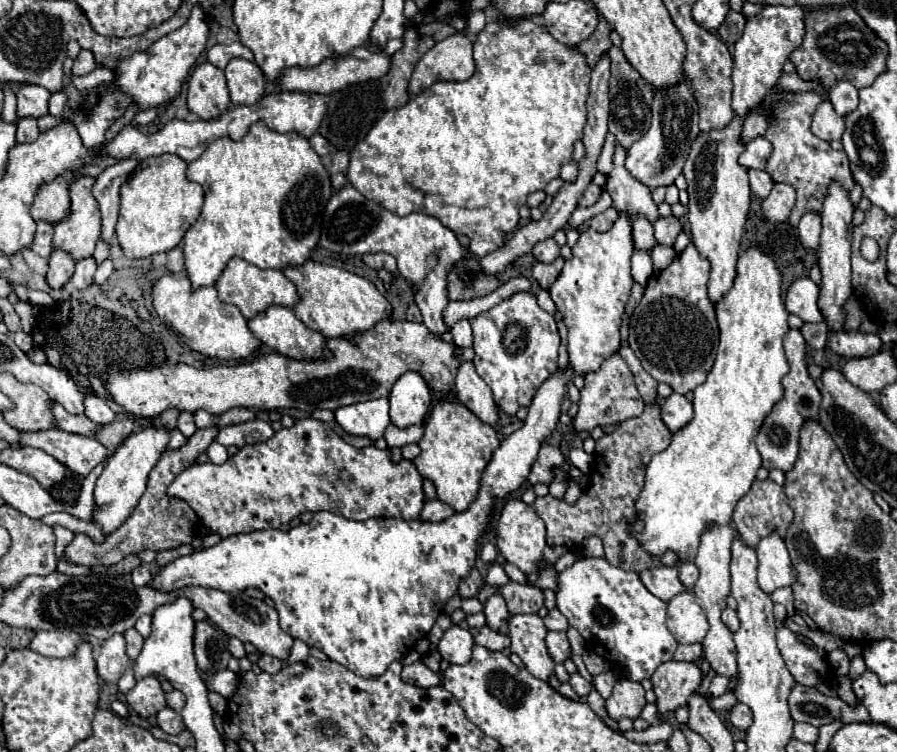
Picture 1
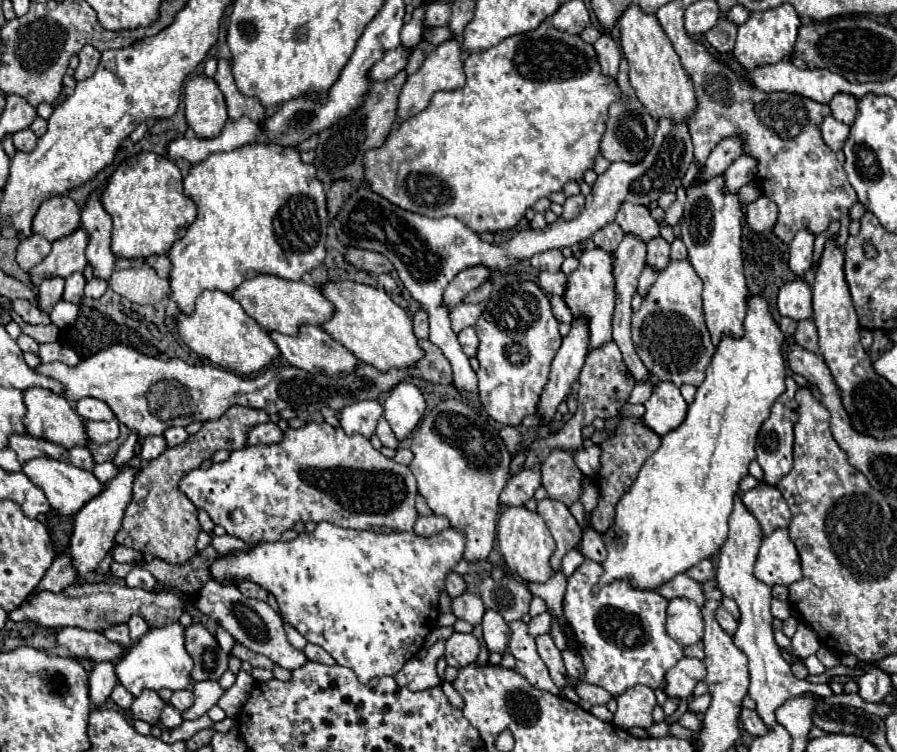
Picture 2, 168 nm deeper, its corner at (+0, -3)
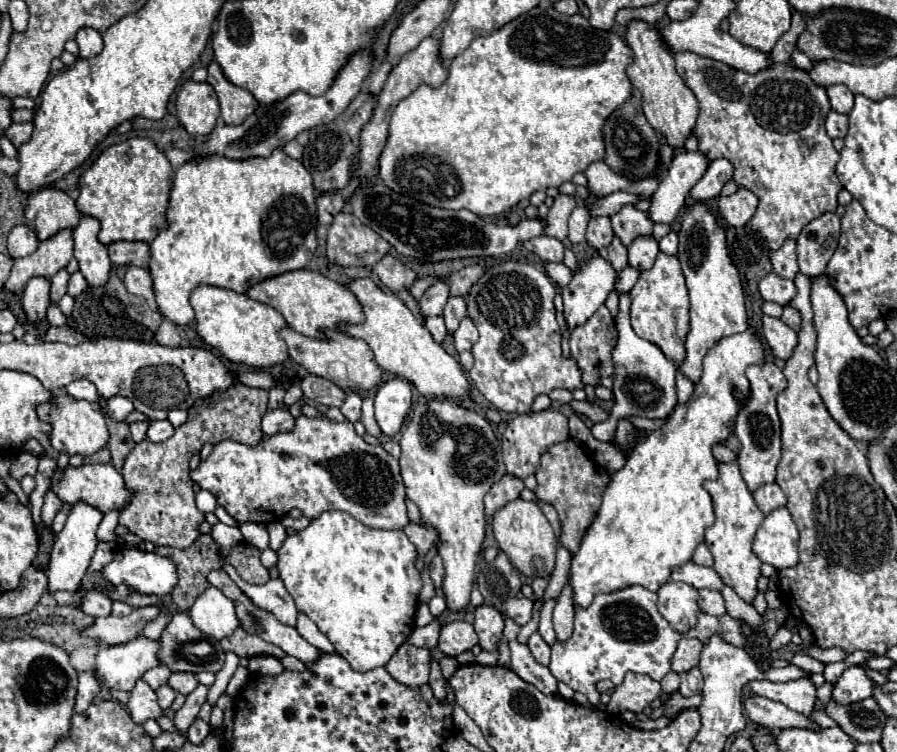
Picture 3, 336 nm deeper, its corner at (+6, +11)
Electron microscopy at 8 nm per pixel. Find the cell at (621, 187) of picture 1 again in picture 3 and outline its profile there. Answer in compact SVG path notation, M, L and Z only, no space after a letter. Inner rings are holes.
M631 204L623 206L617 214L613 214L611 216L611 224L613 224L615 236L625 246L631 246L631 242L635 238L651 236L651 232L653 232L653 222L649 220L647 212L641 212L635 206L631 206Z

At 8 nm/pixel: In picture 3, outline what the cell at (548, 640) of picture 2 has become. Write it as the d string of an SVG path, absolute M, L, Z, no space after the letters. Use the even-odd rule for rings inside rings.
M535 632L535 634L531 634L531 638L529 638L527 646L529 646L529 650L531 650L533 658L535 658L539 664L543 664L543 666L547 666L547 664L549 664L551 648L543 642L543 638L541 638L537 632Z

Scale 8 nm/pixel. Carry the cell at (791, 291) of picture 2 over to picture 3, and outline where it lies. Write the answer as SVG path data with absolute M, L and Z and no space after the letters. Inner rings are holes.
M767 274L761 282L759 282L759 294L763 300L771 300L777 302L781 306L785 306L793 296L795 296L795 284L791 280L783 280L775 274Z

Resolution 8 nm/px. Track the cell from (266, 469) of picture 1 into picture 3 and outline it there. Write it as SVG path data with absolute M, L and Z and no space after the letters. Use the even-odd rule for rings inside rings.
M299 416L295 430L285 434L275 434L261 440L255 446L245 446L233 440L217 444L207 460L191 472L193 482L203 490L209 490L217 496L219 506L223 506L239 522L279 522L291 508L297 508L309 520L321 516L327 510L351 512L361 524L379 530L405 528L409 524L405 508L405 486L399 472L399 462L383 450L383 446L371 446L355 434L355 428L349 420L331 422L325 416L307 418Z

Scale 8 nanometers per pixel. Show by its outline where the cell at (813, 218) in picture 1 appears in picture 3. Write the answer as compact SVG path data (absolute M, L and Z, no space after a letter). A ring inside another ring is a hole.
M787 240L777 252L773 252L771 264L773 264L773 272L777 276L793 280L795 274L799 272L799 268L797 268L797 254L795 254L795 240Z

